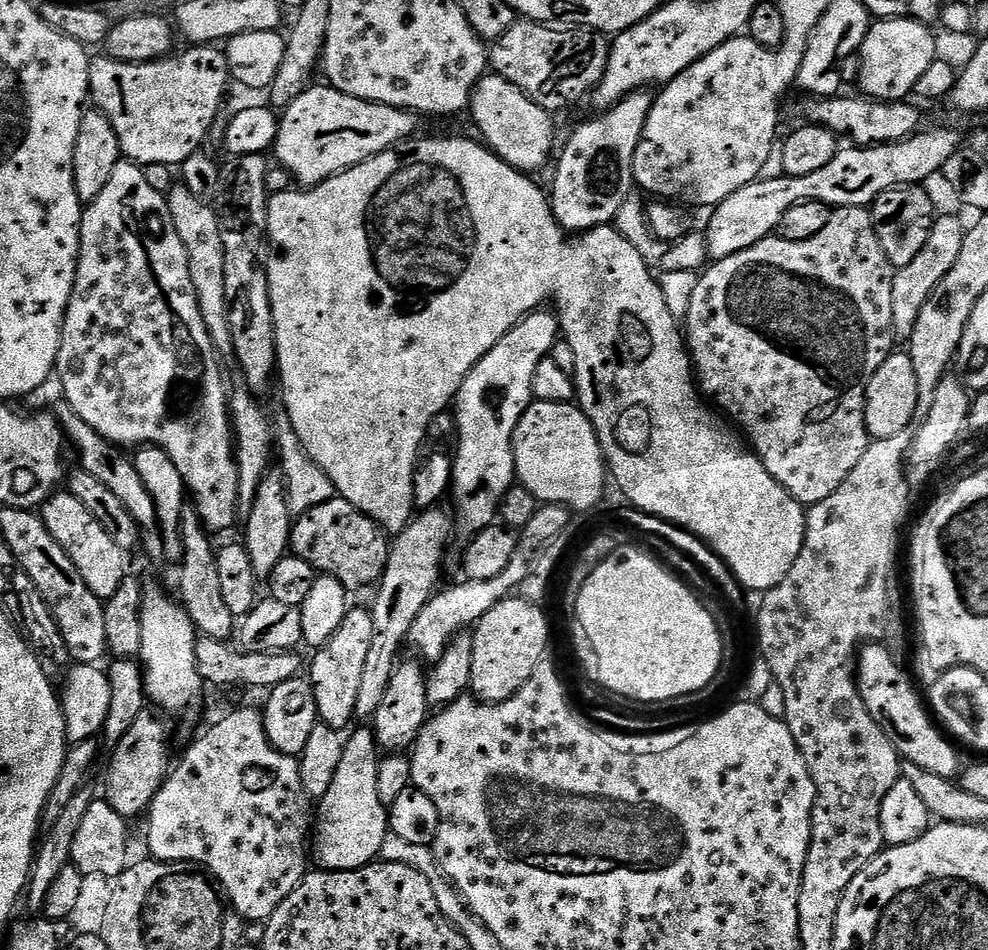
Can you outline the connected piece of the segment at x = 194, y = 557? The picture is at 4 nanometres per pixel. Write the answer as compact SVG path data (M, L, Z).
M185 507L180 523L180 533L182 534L184 557L178 561L178 568L180 568L179 603L187 612L193 625L203 635L225 642L231 641L238 628L238 617L230 614L230 609L224 601L220 575L218 575L218 558L216 557L218 548L217 545L212 545L213 537L200 521L200 515L196 513L195 507Z

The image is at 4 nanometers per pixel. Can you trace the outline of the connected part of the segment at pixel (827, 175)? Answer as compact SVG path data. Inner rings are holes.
M948 128L921 130L915 136L893 144L876 144L872 148L841 147L836 156L822 170L814 174L785 176L777 174L773 180L761 178L734 190L730 198L711 209L706 237L708 254L713 261L746 250L768 239L779 229L782 214L802 202L822 202L836 208L868 208L879 196L891 188L906 184L923 185L932 175L939 173L950 162L950 156L962 147L962 140Z

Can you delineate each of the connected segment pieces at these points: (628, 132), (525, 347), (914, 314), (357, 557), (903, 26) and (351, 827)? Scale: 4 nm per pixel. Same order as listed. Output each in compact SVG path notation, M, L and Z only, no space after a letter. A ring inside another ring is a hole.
M641 90L632 92L617 102L610 109L601 111L600 116L580 124L572 132L572 137L563 144L558 152L556 164L556 177L552 180L552 192L550 188L550 203L552 213L556 215L556 221L568 234L581 234L592 228L611 225L616 219L619 208L628 201L634 192L632 179L632 167L634 166L634 150L640 141L642 130L646 126L648 111L652 108L654 96L651 91Z
M537 310L525 316L523 320L513 326L494 346L480 359L470 370L470 374L462 382L460 393L454 401L456 408L456 432L460 437L456 440L456 452L452 456L452 482L450 485L450 497L456 503L454 520L465 532L465 537L471 538L483 528L491 528L497 523L500 514L502 498L514 486L516 480L516 463L514 462L514 450L512 439L514 430L526 414L526 410L534 403L532 383L534 382L534 370L538 370L538 362L545 359L551 353L552 347L562 336L562 324L557 313Z
M937 215L934 226L930 230L930 238L926 238L926 246L922 246L918 258L914 258L910 266L895 269L892 330L897 337L907 338L912 335L914 324L918 322L918 314L922 314L922 306L926 306L926 300L930 298L938 282L946 278L954 262L958 262L958 254L962 254L965 231L966 224L963 224L958 217Z
M339 498L322 502L322 506L314 506L309 512L299 513L292 526L291 555L308 560L317 573L338 578L349 590L371 589L379 585L386 570L389 547L389 533L362 514L362 510Z
M906 16L877 19L869 28L859 50L859 91L874 100L907 101L908 95L911 97L916 91L918 78L926 74L930 62L938 59L936 40L928 28L931 27L925 21L909 20Z
M371 727L360 729L344 741L342 763L330 786L316 808L312 834L312 860L323 871L348 872L373 863L382 842L389 835L387 807L378 796L378 770L382 759Z

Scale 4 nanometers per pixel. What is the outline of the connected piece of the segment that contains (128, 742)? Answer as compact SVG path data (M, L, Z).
M145 710L138 714L134 726L127 730L122 740L111 749L112 761L109 762L108 773L104 776L103 799L125 818L143 817L152 807L160 787L170 775L168 728L159 720L161 717L155 711L151 711Z

